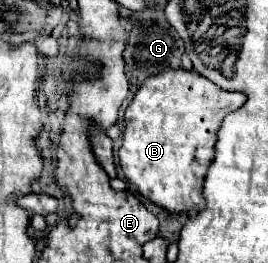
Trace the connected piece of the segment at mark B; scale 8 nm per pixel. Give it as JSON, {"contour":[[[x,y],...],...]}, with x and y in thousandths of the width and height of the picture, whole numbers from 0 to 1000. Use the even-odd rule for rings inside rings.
{"contour":[[[642,262],[552,293],[463,422],[463,529],[440,597],[470,681],[500,696],[545,757],[634,810],[739,802],[754,787],[754,696],[784,620],[799,612],[799,551],[821,468],[851,430],[903,407],[910,384],[918,361],[888,346],[836,346],[731,270]]]}

